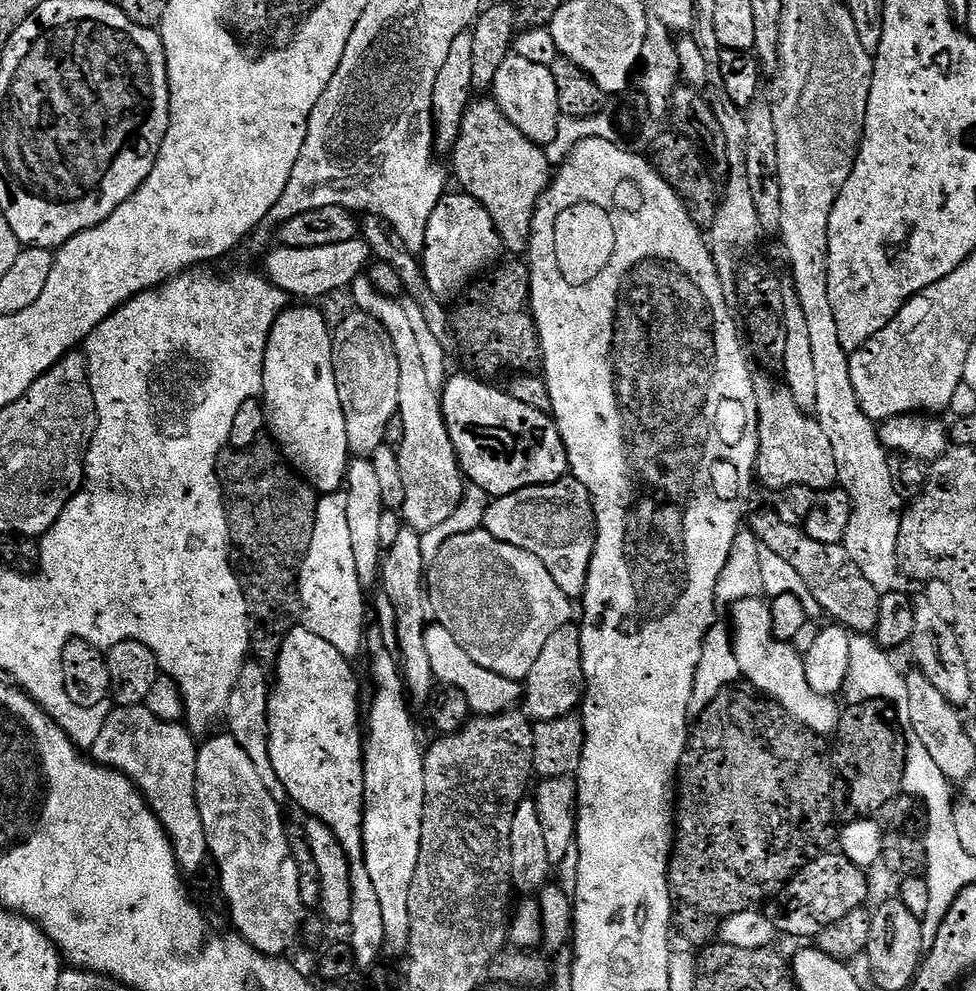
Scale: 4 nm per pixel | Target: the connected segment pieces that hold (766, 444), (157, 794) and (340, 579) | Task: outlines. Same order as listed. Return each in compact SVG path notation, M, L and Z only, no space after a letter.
M753 375L758 402L758 454L755 475L769 490L786 486L806 486L823 490L837 487L838 466L834 462L834 446L826 438L815 415L803 412L794 402L788 385L772 376Z
M116 706L113 709L92 744L91 759L120 772L135 784L172 839L180 871L188 868L196 872L196 864L200 864L208 849L206 834L202 830L202 814L196 806L197 737L183 723L162 721L145 706Z
M338 491L321 495L319 499L319 528L316 528L308 563L300 575L298 620L303 627L318 634L318 638L326 638L343 656L355 658L366 644L366 588L358 578L358 566L354 566L354 546L350 546L350 526L346 523L346 498L343 491Z

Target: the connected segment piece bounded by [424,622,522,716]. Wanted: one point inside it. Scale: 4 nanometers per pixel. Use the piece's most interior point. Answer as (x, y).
(488, 693)

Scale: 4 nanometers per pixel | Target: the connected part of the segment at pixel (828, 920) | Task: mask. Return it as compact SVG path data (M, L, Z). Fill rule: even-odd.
M832 850L820 856L816 860L811 860L806 867L800 871L784 888L780 904L780 916L778 915L778 928L781 933L789 932L792 936L812 936L819 937L826 926L834 926L838 918L846 918L854 910L865 907L868 900L868 876L865 869L859 868L850 858L846 858L839 851Z

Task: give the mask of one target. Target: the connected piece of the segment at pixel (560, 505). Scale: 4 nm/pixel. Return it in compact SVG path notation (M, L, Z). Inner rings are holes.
M565 478L553 484L536 484L509 496L493 499L483 529L510 546L518 546L538 558L569 598L584 595L590 558L596 545L596 512L582 482Z

